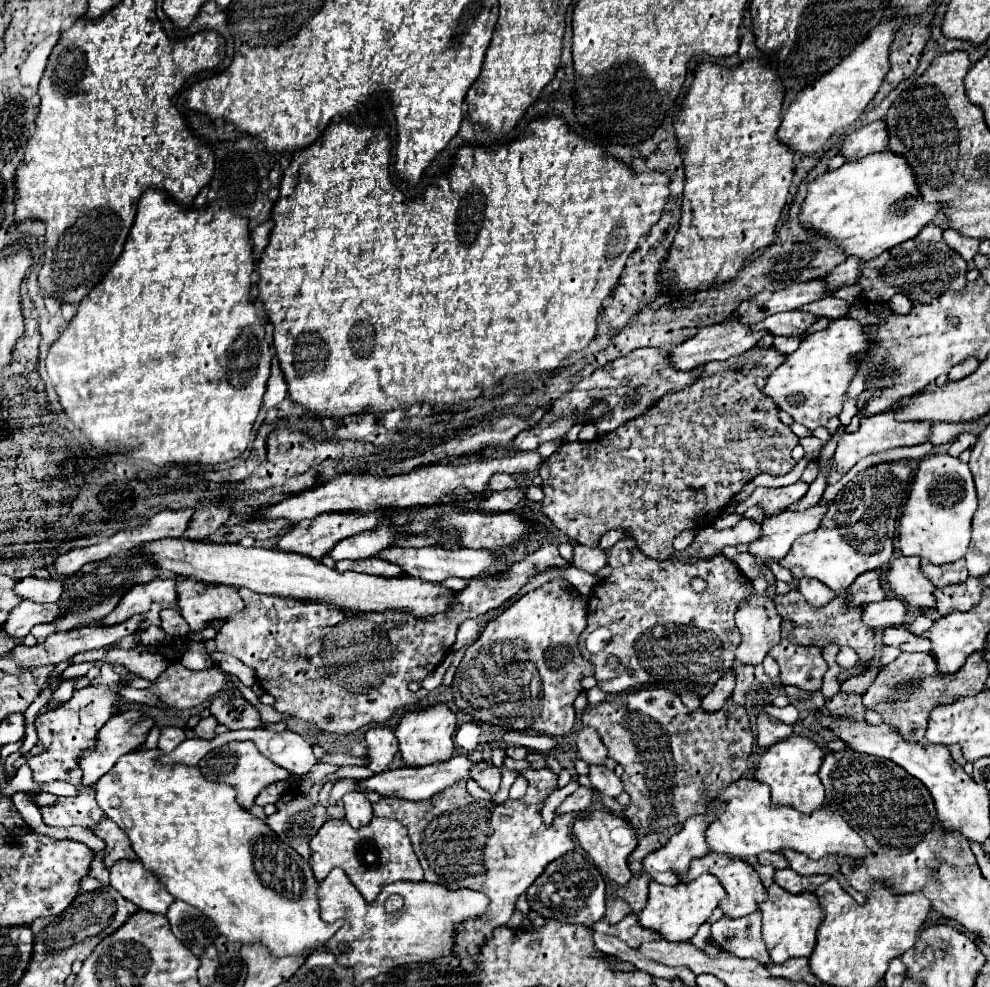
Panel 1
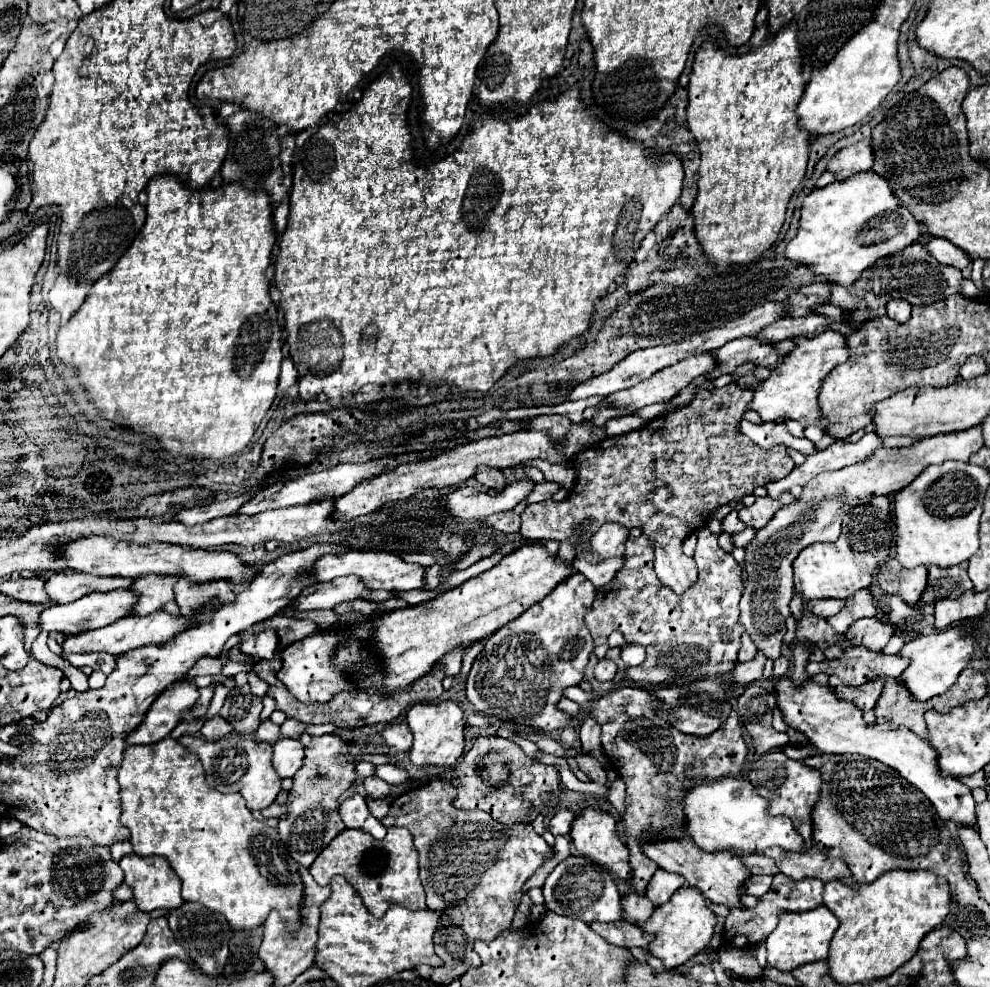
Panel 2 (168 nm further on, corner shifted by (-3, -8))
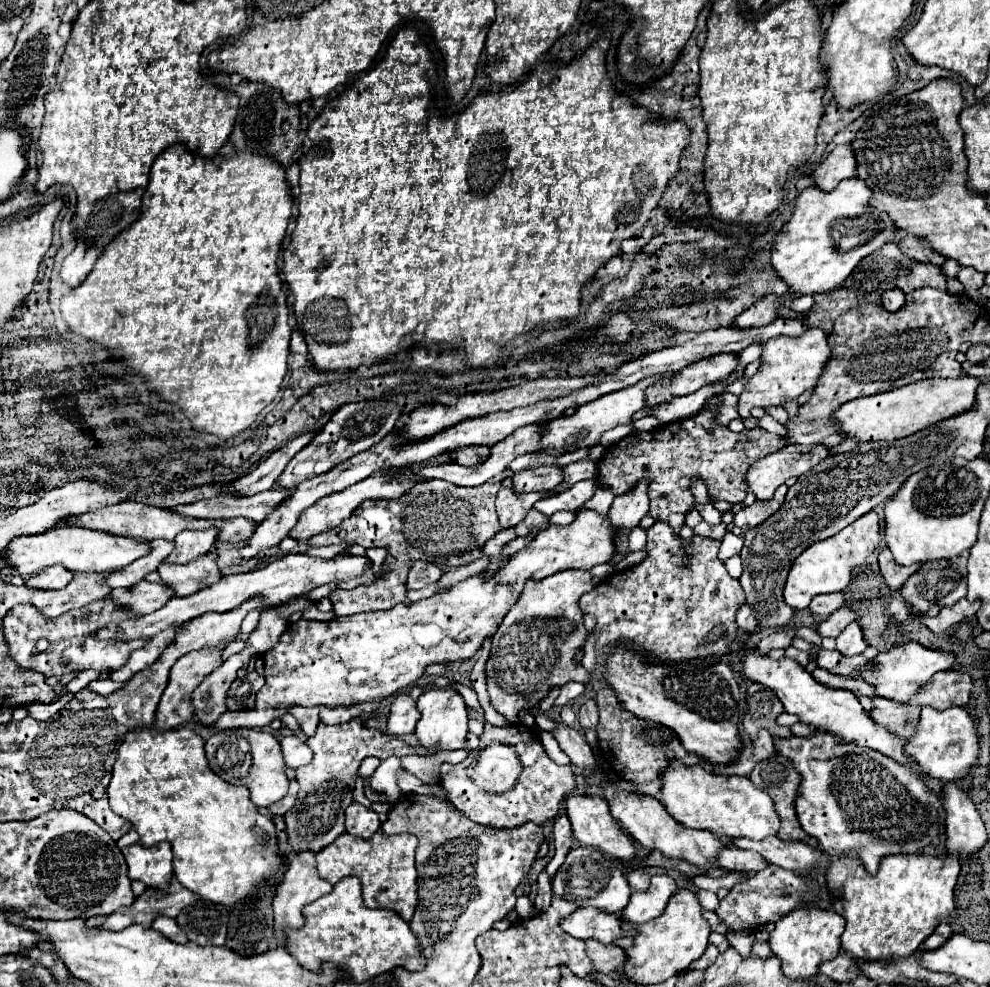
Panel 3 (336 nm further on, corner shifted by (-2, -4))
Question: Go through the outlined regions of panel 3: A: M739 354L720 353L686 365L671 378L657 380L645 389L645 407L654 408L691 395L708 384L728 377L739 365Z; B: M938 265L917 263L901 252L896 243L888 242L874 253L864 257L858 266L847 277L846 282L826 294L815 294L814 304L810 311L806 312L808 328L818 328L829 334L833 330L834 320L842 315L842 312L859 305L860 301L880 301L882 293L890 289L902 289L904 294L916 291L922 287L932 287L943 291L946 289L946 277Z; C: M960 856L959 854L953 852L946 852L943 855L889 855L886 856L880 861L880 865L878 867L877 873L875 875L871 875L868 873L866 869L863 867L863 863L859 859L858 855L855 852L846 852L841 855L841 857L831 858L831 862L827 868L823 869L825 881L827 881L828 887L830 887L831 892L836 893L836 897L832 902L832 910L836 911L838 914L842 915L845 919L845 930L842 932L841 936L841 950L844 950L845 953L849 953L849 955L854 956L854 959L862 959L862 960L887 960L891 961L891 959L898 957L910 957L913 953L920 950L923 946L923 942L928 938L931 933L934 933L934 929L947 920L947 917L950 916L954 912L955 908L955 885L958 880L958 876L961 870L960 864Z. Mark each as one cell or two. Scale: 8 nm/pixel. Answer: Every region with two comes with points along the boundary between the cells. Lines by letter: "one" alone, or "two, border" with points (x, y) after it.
A: one
B: one
C: one

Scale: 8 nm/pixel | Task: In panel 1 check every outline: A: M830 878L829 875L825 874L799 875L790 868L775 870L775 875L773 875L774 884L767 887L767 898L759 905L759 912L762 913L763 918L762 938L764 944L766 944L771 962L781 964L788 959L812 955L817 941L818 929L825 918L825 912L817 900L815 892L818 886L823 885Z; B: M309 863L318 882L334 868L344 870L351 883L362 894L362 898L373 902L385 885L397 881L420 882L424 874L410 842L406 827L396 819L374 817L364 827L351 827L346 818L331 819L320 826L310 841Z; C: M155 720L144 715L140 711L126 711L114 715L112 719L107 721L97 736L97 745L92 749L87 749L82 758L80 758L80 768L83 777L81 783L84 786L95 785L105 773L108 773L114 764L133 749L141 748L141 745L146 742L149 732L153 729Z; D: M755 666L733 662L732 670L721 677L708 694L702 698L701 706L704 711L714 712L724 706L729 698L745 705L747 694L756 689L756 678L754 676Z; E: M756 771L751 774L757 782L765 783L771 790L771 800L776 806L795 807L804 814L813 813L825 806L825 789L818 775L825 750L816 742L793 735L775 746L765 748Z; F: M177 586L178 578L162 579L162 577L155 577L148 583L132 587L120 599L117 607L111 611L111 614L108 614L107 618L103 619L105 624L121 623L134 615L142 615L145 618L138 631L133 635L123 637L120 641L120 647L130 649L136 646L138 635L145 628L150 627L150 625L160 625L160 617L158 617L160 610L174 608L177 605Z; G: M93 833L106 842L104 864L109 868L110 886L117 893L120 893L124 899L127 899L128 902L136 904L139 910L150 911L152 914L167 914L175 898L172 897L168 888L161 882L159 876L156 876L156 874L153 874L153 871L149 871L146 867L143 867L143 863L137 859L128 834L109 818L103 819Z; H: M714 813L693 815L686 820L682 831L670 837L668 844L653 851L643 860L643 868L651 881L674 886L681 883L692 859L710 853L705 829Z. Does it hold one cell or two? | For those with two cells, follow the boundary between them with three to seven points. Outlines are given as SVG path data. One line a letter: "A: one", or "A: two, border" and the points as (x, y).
A: two, border (774, 883), (779, 884), (785, 890), (794, 894), (806, 891), (814, 893)
B: one
C: one
D: two, border (733, 669), (735, 674), (734, 688), (729, 697)
E: one
F: one
G: two, border (136, 859), (123, 858), (116, 861), (109, 868)
H: one

